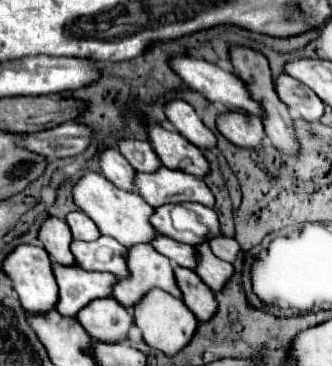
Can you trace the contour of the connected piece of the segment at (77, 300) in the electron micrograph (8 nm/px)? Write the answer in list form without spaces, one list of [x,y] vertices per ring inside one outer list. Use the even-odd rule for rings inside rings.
[[[54,263],[54,275],[60,287],[60,303],[56,305],[56,311],[68,317],[74,317],[80,307],[92,299],[112,297],[112,289],[116,285],[116,277],[112,273],[84,271],[76,265],[64,267]]]

